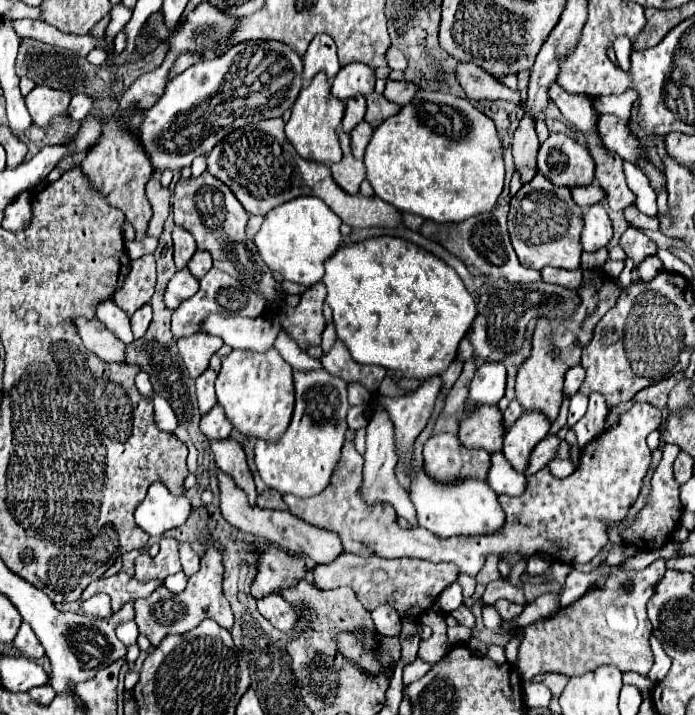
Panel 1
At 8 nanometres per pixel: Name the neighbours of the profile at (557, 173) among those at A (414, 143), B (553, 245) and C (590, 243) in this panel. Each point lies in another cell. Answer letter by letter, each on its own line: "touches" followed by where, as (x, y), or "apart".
A: apart
B: touches (552, 182)
C: apart

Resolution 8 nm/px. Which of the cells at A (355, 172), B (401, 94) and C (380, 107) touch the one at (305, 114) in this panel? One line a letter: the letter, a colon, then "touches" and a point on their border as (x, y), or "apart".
A: touches (339, 146)
B: apart
C: apart

